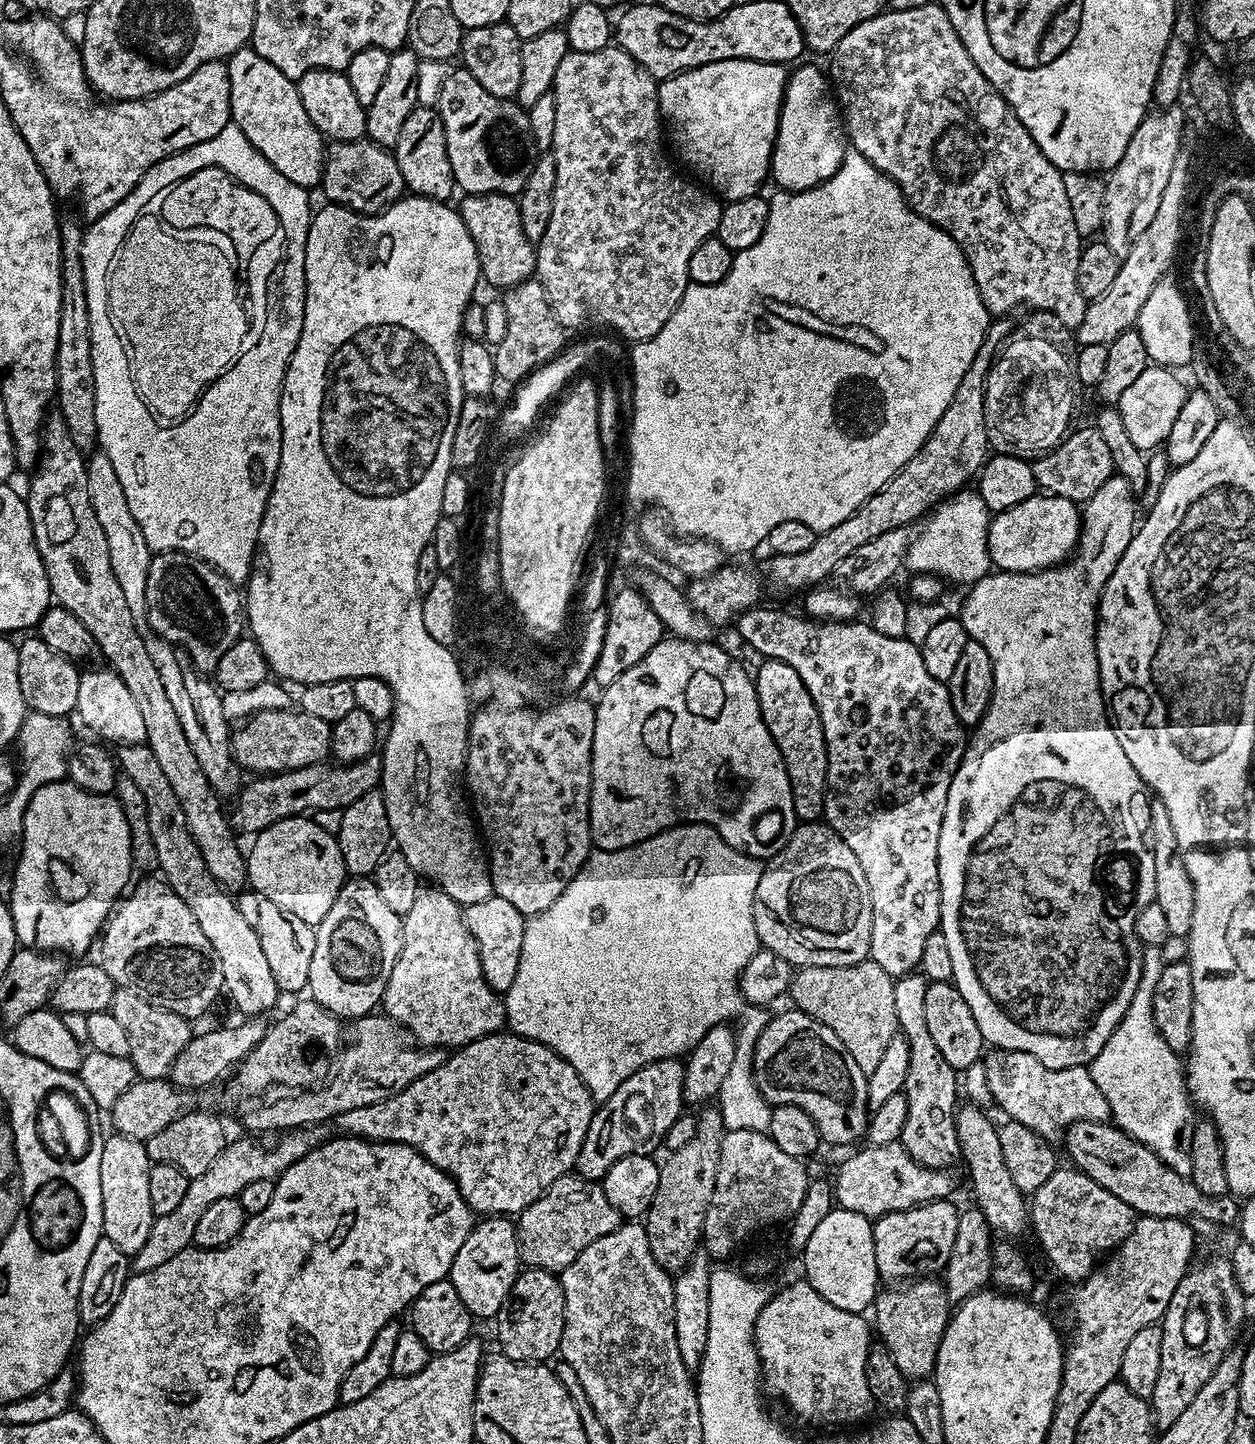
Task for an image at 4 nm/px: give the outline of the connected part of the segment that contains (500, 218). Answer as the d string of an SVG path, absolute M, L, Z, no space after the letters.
M502 194L465 195L463 199L458 204L458 211L468 235L477 246L476 263L483 283L493 284L499 290L507 290L524 280L533 279L536 271L536 249L522 231L519 203L513 197Z

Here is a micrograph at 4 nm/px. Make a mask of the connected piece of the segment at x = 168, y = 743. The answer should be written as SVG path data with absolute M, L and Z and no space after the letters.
M63 418L45 419L42 425L42 452L34 471L32 481L28 484L26 499L28 513L34 530L34 538L38 546L38 554L46 566L48 581L52 587L52 595L59 607L70 610L82 618L82 626L90 630L99 655L104 655L107 667L126 682L126 690L130 690L130 698L134 698L138 710L142 714L142 723L146 726L146 743L154 758L158 758L158 766L162 766L162 774L166 774L174 795L182 806L182 814L186 816L186 826L202 852L202 862L206 862L206 870L214 874L214 878L225 890L240 890L246 884L246 856L236 845L237 837L223 808L221 797L210 786L206 774L202 774L202 766L198 766L198 758L194 758L194 750L190 750L190 742L186 742L186 733L182 730L182 722L178 722L178 713L166 695L166 686L162 686L162 677L158 674L158 666L154 666L154 658L146 651L146 642L142 633L134 626L134 618L130 614L130 606L126 606L126 598L122 594L122 586L118 586L118 578L114 578L114 570L110 567L110 549L106 547L106 534L102 534L102 526L94 515L94 506L90 503L90 490L86 486L86 456L74 446L74 438L70 438L70 430L66 430Z

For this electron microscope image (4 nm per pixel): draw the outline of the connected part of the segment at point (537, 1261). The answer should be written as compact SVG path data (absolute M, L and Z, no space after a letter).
M569 1174L559 1176L542 1195L530 1202L530 1206L521 1210L514 1223L521 1265L559 1274L586 1250L586 1246L590 1246L590 1242L620 1227L622 1217L614 1206L610 1206L603 1183Z

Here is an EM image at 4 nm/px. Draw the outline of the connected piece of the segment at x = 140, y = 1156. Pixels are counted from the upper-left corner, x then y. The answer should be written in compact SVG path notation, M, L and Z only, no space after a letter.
M112 1134L102 1147L102 1222L103 1239L114 1242L118 1250L128 1257L135 1256L142 1246L146 1246L146 1238L150 1238L152 1229L152 1207L150 1206L150 1161L148 1149L141 1141Z

